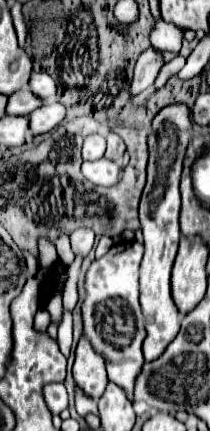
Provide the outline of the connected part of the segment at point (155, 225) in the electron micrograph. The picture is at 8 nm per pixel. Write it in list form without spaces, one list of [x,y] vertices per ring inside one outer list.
[[[169,105],[163,107],[151,123],[149,131],[149,167],[147,167],[147,185],[143,189],[139,219],[143,229],[143,245],[145,255],[141,261],[141,309],[145,317],[147,337],[143,341],[143,357],[145,361],[155,361],[169,341],[179,333],[181,315],[171,297],[171,267],[179,247],[179,209],[181,209],[181,193],[179,193],[179,177],[183,169],[185,149],[193,137],[191,133],[193,121],[187,105]]]

